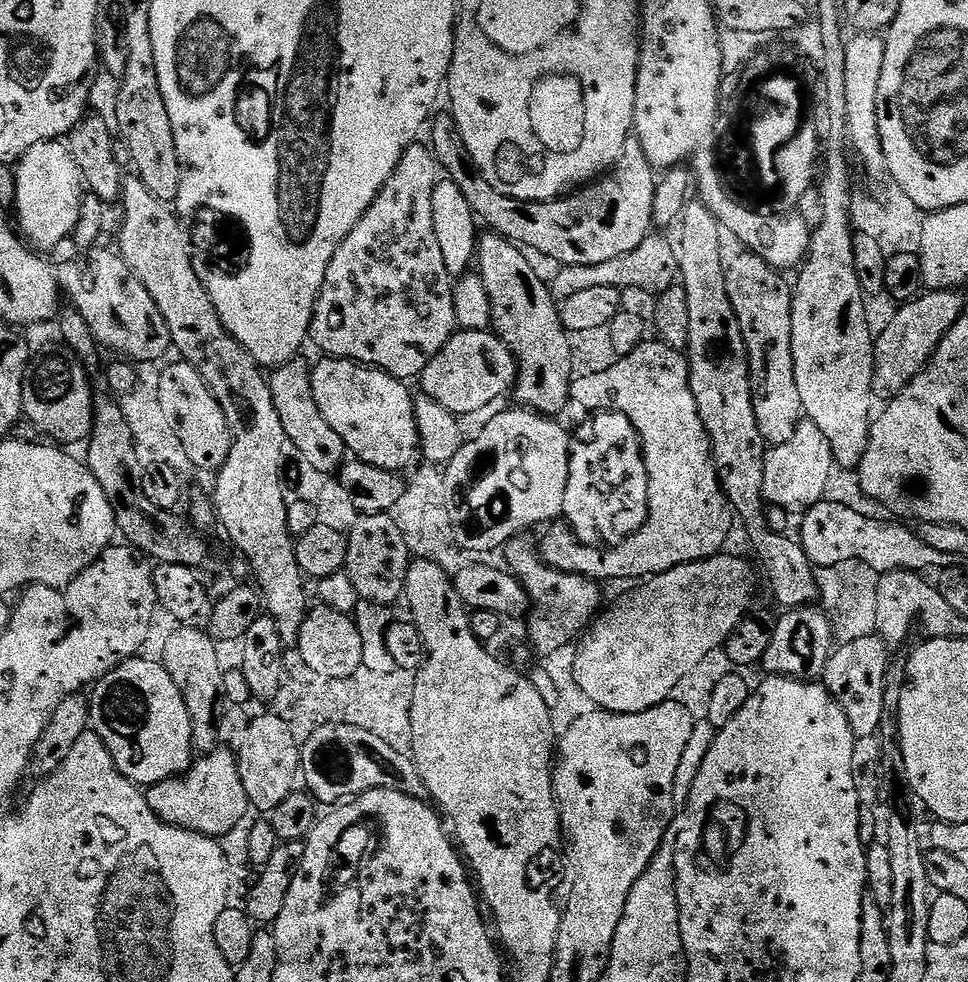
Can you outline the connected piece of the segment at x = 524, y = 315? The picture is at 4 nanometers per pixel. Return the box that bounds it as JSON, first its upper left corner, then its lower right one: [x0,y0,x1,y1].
[475,231,574,417]

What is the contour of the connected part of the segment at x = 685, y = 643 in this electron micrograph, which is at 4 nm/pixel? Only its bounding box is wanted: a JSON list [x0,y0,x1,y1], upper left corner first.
[572,555,756,712]

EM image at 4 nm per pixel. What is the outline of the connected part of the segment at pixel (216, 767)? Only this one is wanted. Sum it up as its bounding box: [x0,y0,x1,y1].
[147,748,250,838]

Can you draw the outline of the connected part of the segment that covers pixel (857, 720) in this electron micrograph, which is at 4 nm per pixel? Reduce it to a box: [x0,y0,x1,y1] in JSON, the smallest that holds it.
[822,634,889,737]

